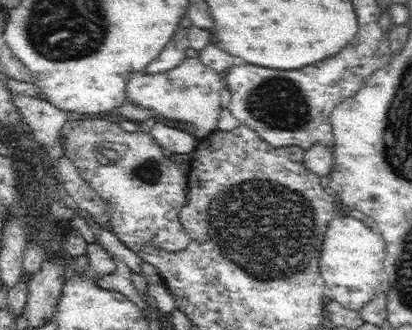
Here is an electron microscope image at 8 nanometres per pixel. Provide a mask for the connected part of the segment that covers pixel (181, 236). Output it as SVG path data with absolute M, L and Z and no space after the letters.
M84 117L68 120L61 132L64 135L64 154L108 205L112 232L125 246L134 250L152 245L158 249L180 252L189 245L190 237L179 221L180 209L187 202L186 172L170 160L169 153L148 132L127 132L116 122L104 119L88 120Z

